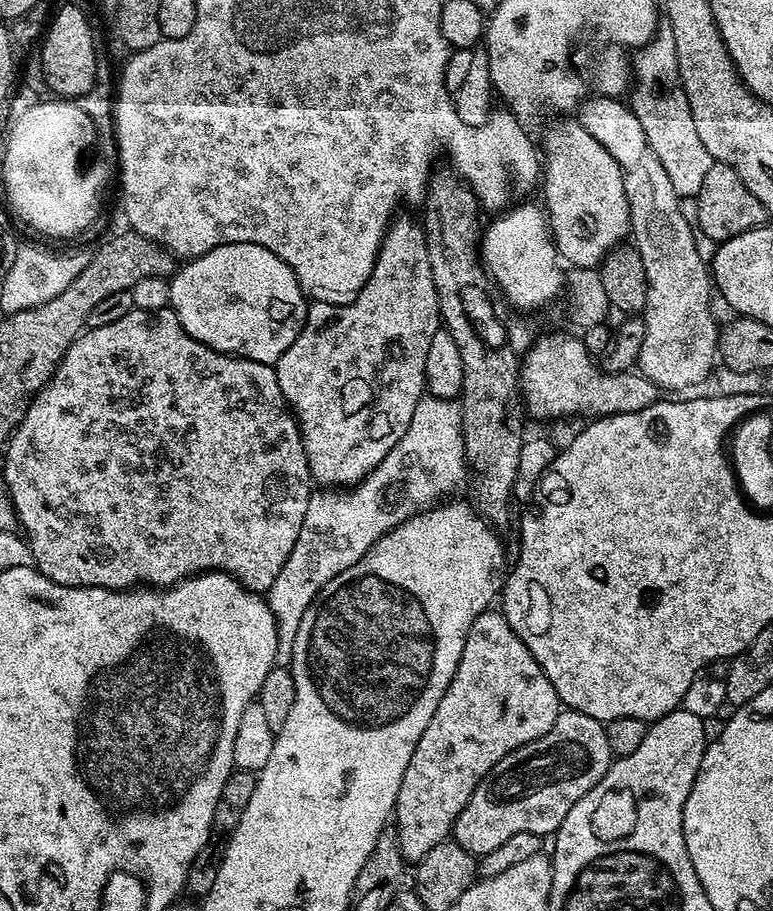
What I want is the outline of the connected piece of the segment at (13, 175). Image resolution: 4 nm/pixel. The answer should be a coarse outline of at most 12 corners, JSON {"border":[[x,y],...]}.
{"border":[[74,100],[14,118],[2,160],[28,225],[72,238],[114,174],[82,172],[97,141]]}

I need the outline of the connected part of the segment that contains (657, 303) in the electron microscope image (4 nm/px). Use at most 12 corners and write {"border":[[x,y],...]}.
{"border":[[623,99],[578,119],[614,154],[646,270],[639,375],[692,388],[718,364],[693,221]]}

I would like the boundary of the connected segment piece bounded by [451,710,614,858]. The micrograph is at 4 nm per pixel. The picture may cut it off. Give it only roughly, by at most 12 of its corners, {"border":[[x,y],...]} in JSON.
{"border":[[561,711],[478,782],[451,839],[474,857],[556,833],[613,762]]}

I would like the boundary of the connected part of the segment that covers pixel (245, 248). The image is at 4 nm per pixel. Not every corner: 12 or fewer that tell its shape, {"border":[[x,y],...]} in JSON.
{"border":[[223,244],[169,305],[216,352],[275,365],[309,297],[278,254]]}

